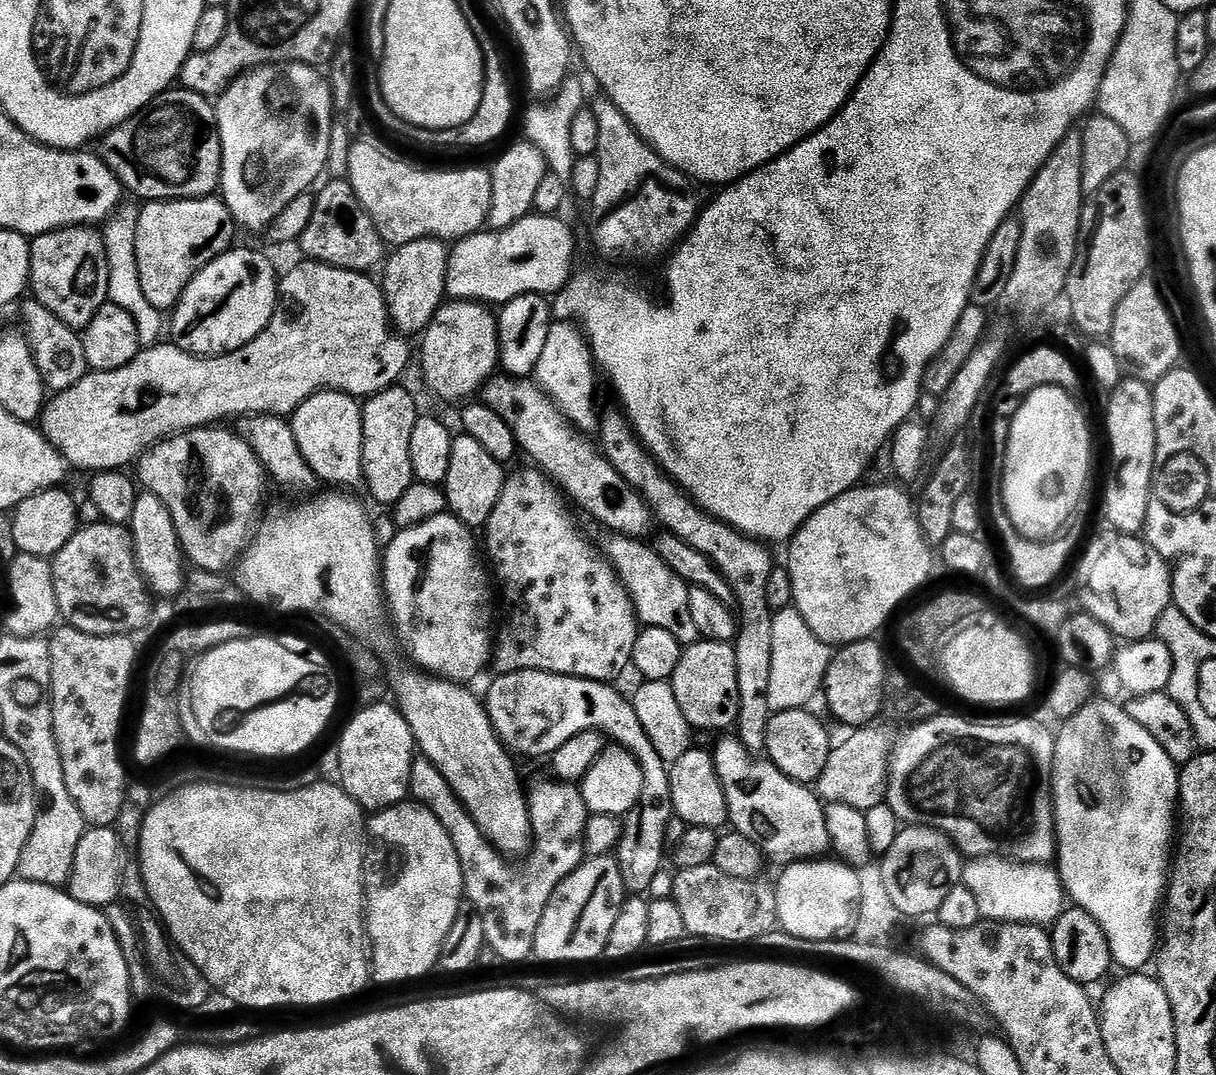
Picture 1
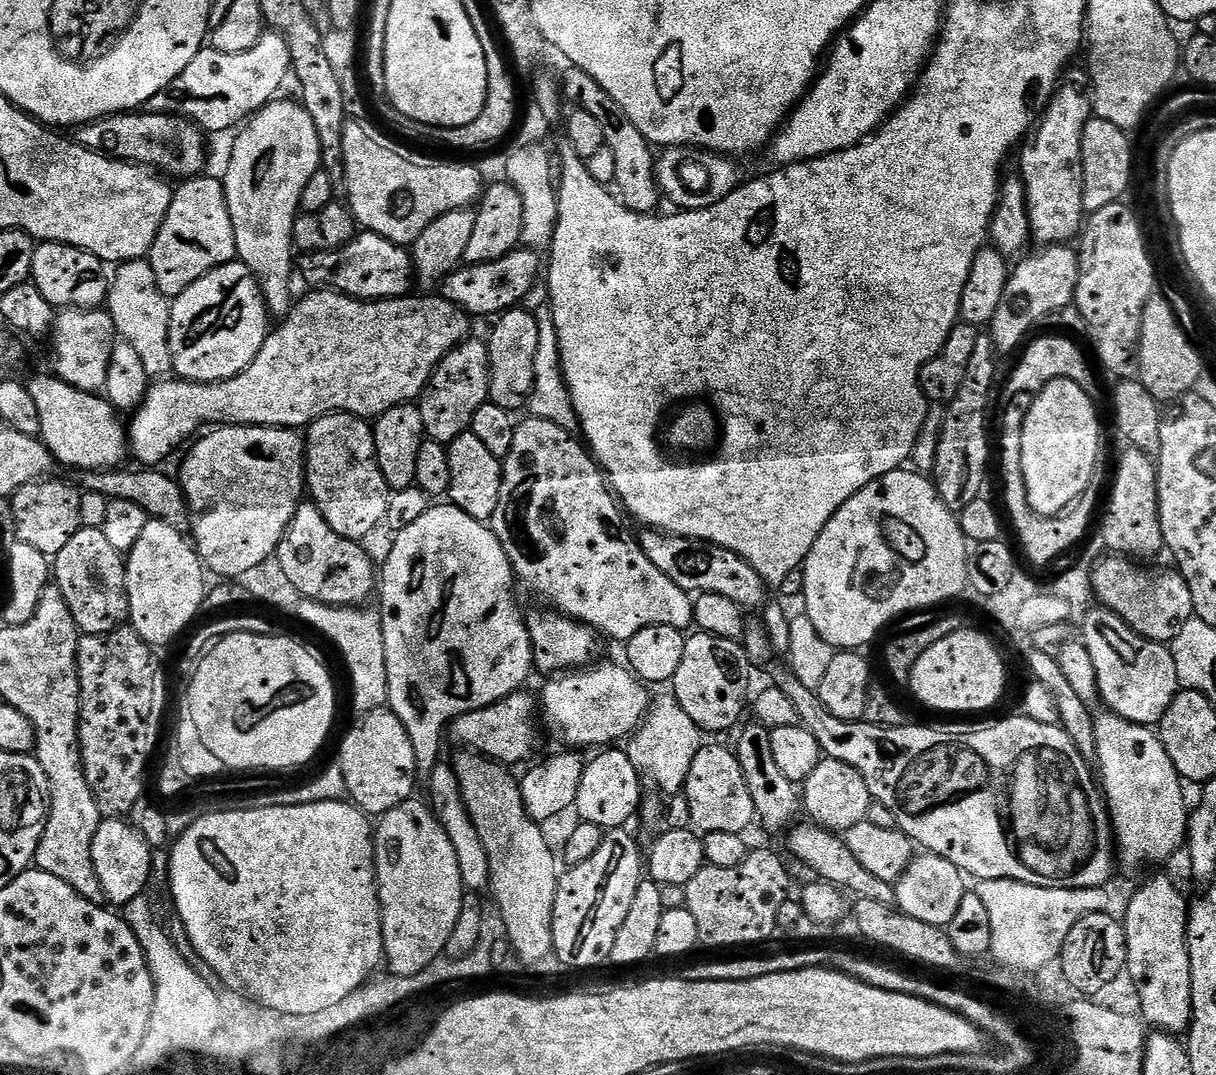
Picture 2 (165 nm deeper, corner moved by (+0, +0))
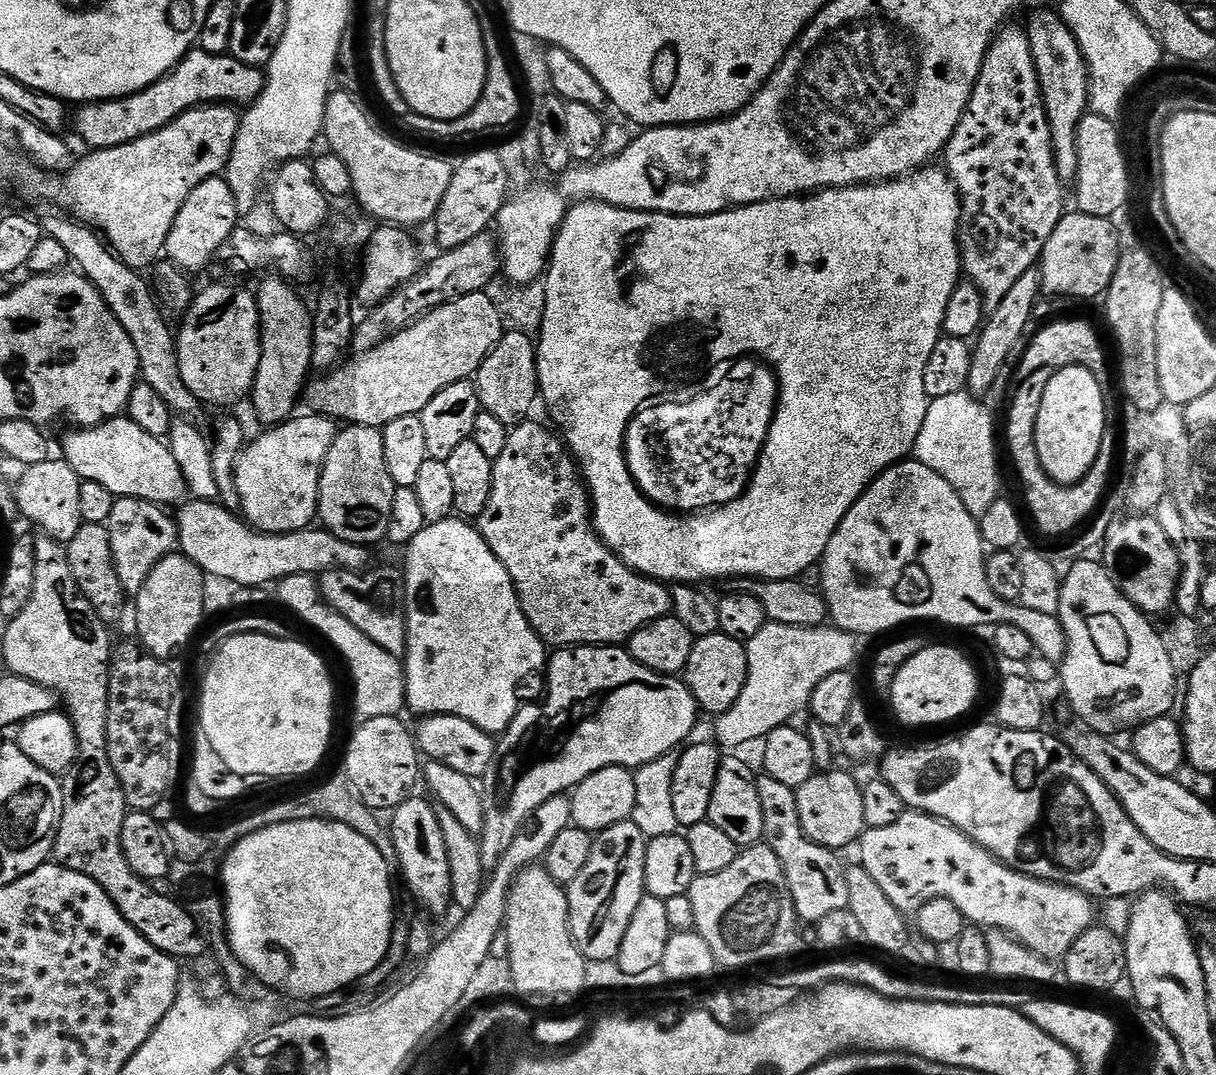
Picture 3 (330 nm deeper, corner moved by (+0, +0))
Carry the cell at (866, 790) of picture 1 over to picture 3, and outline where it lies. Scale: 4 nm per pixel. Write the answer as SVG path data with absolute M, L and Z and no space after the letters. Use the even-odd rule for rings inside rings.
M820 770L815 776L810 778L810 782L802 782L802 786L796 789L796 797L798 798L798 818L802 818L802 830L814 842L818 842L818 846L826 846L833 850L841 850L847 844L855 845L861 834L864 832L864 815L862 814L862 784L861 781L856 781L854 777L848 772L836 772L837 770Z

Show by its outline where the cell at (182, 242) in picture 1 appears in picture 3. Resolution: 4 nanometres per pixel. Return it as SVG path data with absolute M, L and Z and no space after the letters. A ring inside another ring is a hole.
M212 176L202 182L202 186L198 186L198 190L194 190L194 194L190 194L190 198L186 198L186 202L178 210L178 218L174 218L174 226L164 247L167 259L188 274L194 274L199 268L200 271L207 269L218 246L222 246L222 242L230 238L240 219L227 179Z

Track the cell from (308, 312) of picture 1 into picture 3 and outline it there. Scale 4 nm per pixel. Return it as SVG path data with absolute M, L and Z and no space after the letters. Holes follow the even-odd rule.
M485 291L475 292L438 306L374 350L353 355L353 360L345 359L323 377L325 380L313 379L307 385L306 400L308 396L313 413L348 426L361 424L382 430L394 418L419 416L430 398L446 386L472 380L504 334L496 306Z

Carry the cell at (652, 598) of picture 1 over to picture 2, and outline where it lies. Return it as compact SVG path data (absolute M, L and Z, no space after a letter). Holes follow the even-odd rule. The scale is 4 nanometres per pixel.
M533 418L521 419L516 426L514 434L514 446L510 450L508 457L504 459L504 473L502 474L502 494L498 498L498 510L494 510L490 527L502 542L506 554L512 563L512 570L517 581L520 580L537 596L540 600L545 600L547 607L553 612L559 612L561 616L569 616L571 620L577 620L579 624L587 624L588 627L595 630L601 637L609 636L612 640L627 642L638 634L638 630L646 630L646 626L674 626L681 630L688 630L693 627L692 622L692 602L693 597L682 586L674 586L650 558L641 550L639 543L628 533L628 528L624 525L626 521L625 513L618 503L601 467L592 459L592 453L579 439L575 440L573 433L564 429L562 426L554 425L553 422L538 420Z

